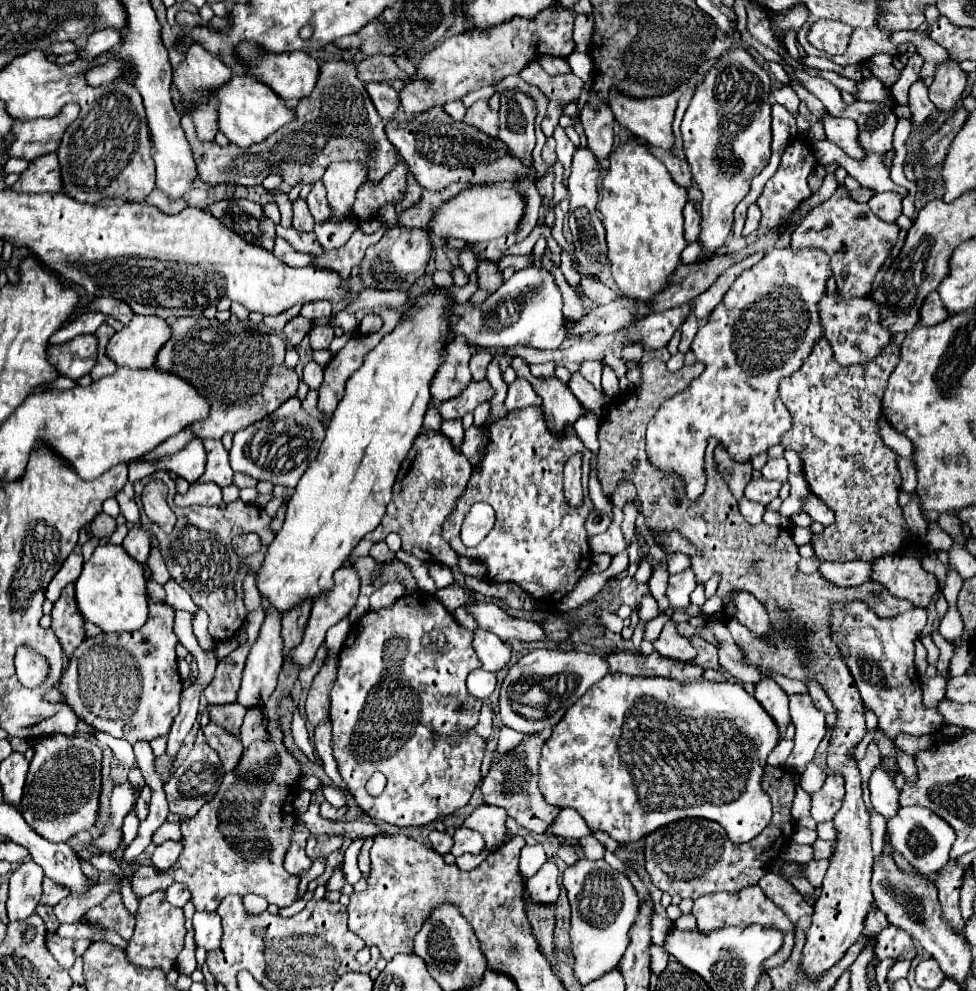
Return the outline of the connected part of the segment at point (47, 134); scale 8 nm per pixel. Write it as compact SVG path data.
M65 105L59 115L51 119L33 119L33 121L19 121L15 119L13 131L17 139L7 147L5 141L1 149L7 151L9 157L19 157L25 161L35 161L47 153L55 153L61 145L61 137L65 129L77 119L79 107Z

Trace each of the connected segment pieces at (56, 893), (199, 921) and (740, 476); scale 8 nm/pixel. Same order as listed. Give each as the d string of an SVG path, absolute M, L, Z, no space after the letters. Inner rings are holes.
M45 879L43 881L43 895L41 895L41 903L55 907L61 899L65 899L71 891L67 891L67 887L59 887L59 883Z
M195 913L193 929L195 929L197 945L205 947L207 951L219 947L223 931L221 931L221 919L217 913Z
M719 445L715 449L715 463L717 463L717 471L723 475L723 479L727 481L731 493L741 499L745 485L751 481L751 461L745 463L737 463L729 457L729 453L725 451L723 445Z

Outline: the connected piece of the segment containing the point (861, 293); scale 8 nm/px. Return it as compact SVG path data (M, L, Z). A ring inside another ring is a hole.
M839 187L831 199L815 207L801 219L799 227L791 233L791 247L795 251L805 247L823 249L831 257L831 269L837 281L837 291L845 297L867 297L877 271L889 257L891 247L897 241L897 223L881 221L869 211L867 203L857 203L849 197L849 191Z

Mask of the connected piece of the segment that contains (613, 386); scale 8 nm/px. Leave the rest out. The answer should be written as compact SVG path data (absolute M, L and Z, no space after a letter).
M605 365L605 369L603 369L603 381L601 381L601 389L603 389L603 393L605 393L607 397L611 397L611 399L619 395L619 379L615 377L613 369L611 369L611 367L607 367L607 365Z

